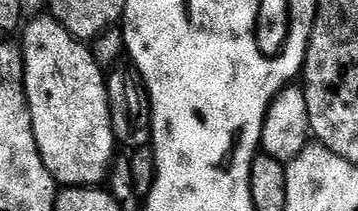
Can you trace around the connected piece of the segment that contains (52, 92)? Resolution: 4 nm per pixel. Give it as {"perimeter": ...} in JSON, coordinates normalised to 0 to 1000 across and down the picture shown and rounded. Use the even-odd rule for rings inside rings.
{"perimeter":[[[126,81],[75,100],[56,161],[101,701],[123,796],[165,886],[274,891],[288,877],[324,716],[307,460],[296,445],[302,370],[288,318],[268,303],[249,213],[204,180],[148,81]]]}

